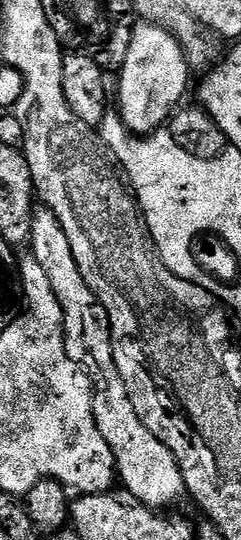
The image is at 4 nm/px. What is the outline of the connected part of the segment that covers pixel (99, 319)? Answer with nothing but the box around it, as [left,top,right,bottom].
[31,205,186,509]

